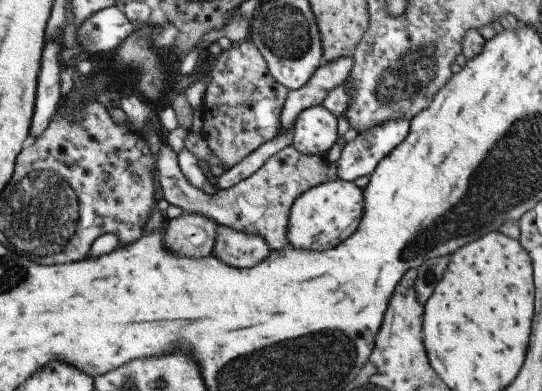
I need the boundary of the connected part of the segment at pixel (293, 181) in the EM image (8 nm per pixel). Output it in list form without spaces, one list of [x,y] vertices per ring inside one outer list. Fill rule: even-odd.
[[[165,138],[157,151],[156,170],[163,199],[168,205],[181,209],[183,213],[201,215],[205,219],[211,219],[215,225],[228,227],[239,233],[259,235],[265,239],[269,253],[287,244],[285,227],[293,201],[304,191],[325,183],[327,178],[338,179],[335,161],[327,159],[326,155],[310,156],[299,153],[289,145],[279,149],[255,173],[238,181],[233,187],[216,190],[215,195],[207,195],[185,179],[177,165],[176,154]]]

